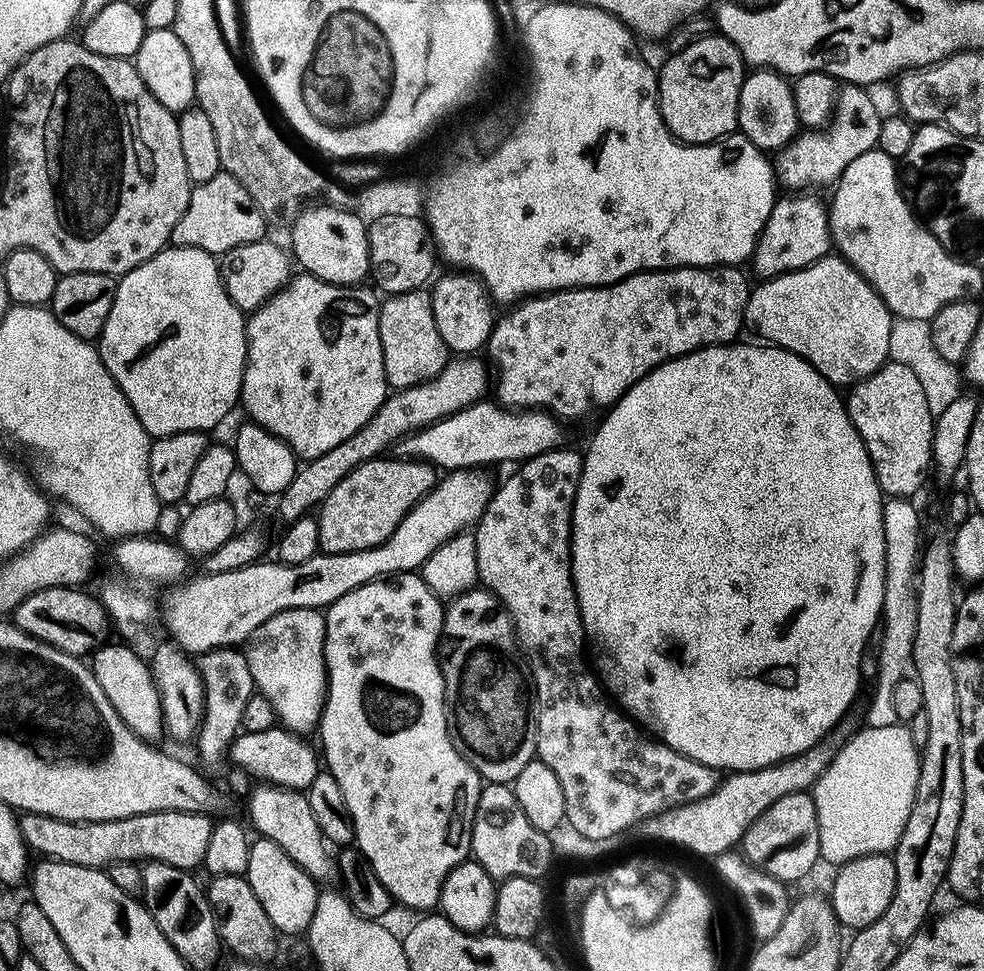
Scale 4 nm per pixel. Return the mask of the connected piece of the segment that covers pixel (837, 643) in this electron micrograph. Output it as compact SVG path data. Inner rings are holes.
M733 342L733 343L731 343L731 344L713 344L713 345L712 345L712 347L710 347L710 348L697 348L697 349L696 349L696 351L694 351L694 352L688 352L688 353L687 353L687 354L686 354L686 355L685 355L685 356L679 356L679 357L678 357L678 358L674 358L674 359L673 359L673 360L668 360L668 361L667 361L667 362L665 362L665 364L659 364L659 365L658 365L658 366L657 366L657 367L656 367L656 369L654 369L654 370L653 370L653 372L651 372L651 373L650 373L650 374L646 374L646 375L645 375L645 376L643 376L643 377L642 377L642 378L641 378L641 379L640 379L640 380L639 380L639 381L638 381L638 383L636 383L636 384L635 384L635 385L634 385L634 386L630 386L630 387L629 387L629 388L627 388L627 390L625 390L625 392L624 392L624 394L623 394L623 396L621 396L621 397L620 397L620 399L619 399L619 400L617 400L617 401L616 401L616 403L615 403L615 404L613 404L613 405L611 405L611 407L609 407L609 408L608 408L608 409L607 409L607 412L606 412L606 415L608 415L608 417L606 417L606 418L605 418L605 420L604 420L604 421L602 421L602 422L601 422L601 424L600 424L600 429L598 429L598 430L597 430L597 432L596 432L596 433L594 433L594 434L593 434L593 436L592 436L592 445L590 445L590 446L589 446L589 448L588 448L588 452L587 452L587 451L585 451L585 452L584 452L584 453L583 453L583 458L584 458L584 469L583 469L583 470L582 470L582 474L581 474L581 475L580 475L580 481L579 481L579 482L578 482L578 486L577 486L577 487L576 487L576 501L575 501L575 502L574 502L574 506L573 506L573 507L572 507L572 543L571 543L571 545L572 545L572 583L573 583L573 584L575 584L575 586L576 586L576 601L577 601L577 602L578 602L578 606L579 606L579 607L580 607L580 617L581 617L581 618L582 618L582 622L583 622L583 623L584 623L584 635L585 635L585 637L586 637L586 640L587 640L587 643L588 643L588 644L589 644L589 645L590 645L590 656L591 656L591 659L592 659L592 660L593 660L593 661L594 661L594 668L595 668L595 671L596 671L596 672L597 672L597 673L598 673L598 676L599 676L599 679L600 679L600 680L601 680L601 681L602 681L602 684L603 684L603 687L604 687L604 688L605 688L605 689L607 689L607 691L608 691L608 692L609 692L609 693L611 693L611 695L612 695L612 696L613 696L613 697L614 697L614 700L615 700L615 703L616 703L616 704L617 704L617 705L619 705L619 707L620 707L620 708L621 708L621 709L623 709L623 711L624 711L624 712L625 712L625 713L627 713L627 715L628 715L628 716L629 716L629 717L631 717L631 719L633 719L633 720L635 720L635 721L636 721L636 723L637 723L637 724L639 724L639 725L641 725L641 726L643 726L643 727L644 727L644 728L645 728L645 729L647 729L647 731L648 731L648 732L649 732L649 733L651 733L651 735L652 735L652 736L653 736L653 737L655 737L655 739L657 739L657 740L659 740L659 741L660 741L660 743L662 743L662 744L665 744L665 745L666 745L666 746L670 746L670 747L671 747L671 748L673 748L673 749L674 749L674 750L675 750L675 751L676 751L676 752L680 752L680 753L681 753L681 754L683 754L683 756L688 756L688 757L690 757L690 759L692 759L692 760L697 760L697 761L698 761L698 762L702 762L702 763L703 763L703 764L705 764L705 765L706 765L706 766L710 766L710 767L711 767L711 768L714 768L714 769L717 769L717 770L723 770L723 768L728 768L728 769L724 769L724 770L731 770L731 771L732 771L732 772L749 772L749 771L750 771L750 770L754 770L754 769L755 769L755 768L765 768L765 767L766 767L766 766L770 766L770 765L771 765L771 764L777 764L777 762L779 762L779 760L788 760L788 759L789 759L789 758L790 758L790 757L791 757L791 756L800 756L800 755L801 755L801 754L803 754L803 753L804 753L804 752L805 752L805 751L806 751L806 750L810 750L810 746L814 746L814 745L815 745L815 744L817 744L817 742L818 742L818 741L819 741L819 740L823 740L823 739L824 739L824 737L825 737L825 736L827 736L827 735L828 735L828 733L829 733L829 732L831 732L831 731L832 731L832 729L833 729L833 728L835 728L835 727L836 727L836 725L837 725L837 724L839 724L839 723L840 723L840 721L841 721L841 720L843 720L843 719L845 719L845 717L847 717L847 716L848 716L848 715L849 715L849 713L848 713L848 707L850 707L850 706L851 706L851 704L852 704L852 703L854 703L854 702L855 702L855 700L856 700L856 695L858 695L858 694L859 694L859 692L860 692L860 663L862 663L862 662L863 662L863 660L864 660L864 651L866 651L866 650L867 650L867 648L868 648L868 639L870 639L870 638L871 638L871 636L872 636L872 631L874 631L874 630L875 630L875 628L876 628L876 631L877 631L877 628L878 628L878 625L879 625L879 624L880 624L880 623L881 623L881 620L882 620L882 613L883 613L883 611L884 611L884 585L885 585L885 583L886 583L886 569L885 569L885 566L884 566L884 527L883 527L883 526L882 526L882 514L883 514L883 513L884 513L884 502L885 502L885 499L886 499L886 496L885 496L885 493L883 493L883 492L881 492L881 490L880 490L880 484L879 484L879 482L877 482L877 480L876 480L876 472L875 472L875 470L873 470L873 469L872 469L872 460L871 460L871 458L870 458L870 457L868 457L868 451L867 451L867 450L866 450L866 446L865 446L865 445L864 445L864 443L863 443L863 442L862 442L862 438L861 438L861 437L860 437L860 436L859 436L859 435L858 435L858 434L857 434L857 433L856 433L856 428L855 428L855 426L854 426L854 425L852 425L852 419L850 419L850 417L849 417L849 416L848 416L848 409L847 409L847 407L846 407L846 404L845 404L845 401L844 401L844 400L843 400L843 399L842 399L842 396L839 396L839 394L838 394L838 393L836 393L836 392L839 392L839 391L838 391L838 388L837 388L837 385L834 385L834 384L832 384L832 383L830 383L830 381L829 381L829 380L827 380L827 378L826 378L826 377L825 377L825 376L824 376L824 375L823 375L823 374L822 374L822 373L820 373L820 371L818 371L818 369L816 369L816 367L815 367L815 366L813 366L813 365L812 365L812 364L811 364L811 363L810 363L810 362L806 362L806 361L805 361L805 360L804 360L804 359L802 359L802 357L801 357L801 356L799 356L799 355L798 355L798 354L794 354L794 353L793 353L793 352L791 352L791 351L790 351L790 350L786 350L786 349L785 349L785 348L778 348L778 347L775 347L775 346L765 346L765 345L764 345L764 344L763 344L763 343L760 343L760 342L755 342L755 343L756 343L756 344L740 344L740 343L741 343L741 342Z

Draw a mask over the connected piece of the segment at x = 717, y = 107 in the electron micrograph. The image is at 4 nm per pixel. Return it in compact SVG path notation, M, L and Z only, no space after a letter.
M713 34L703 36L698 42L686 46L680 52L673 52L667 57L664 69L658 72L660 89L660 113L670 130L684 144L712 144L737 131L738 98L742 94L742 82L746 75L746 65L742 54L724 36Z

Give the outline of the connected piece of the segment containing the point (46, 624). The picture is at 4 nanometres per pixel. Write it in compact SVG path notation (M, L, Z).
M79 587L38 590L12 609L10 620L18 630L43 644L54 646L71 656L84 658L97 648L107 645L110 640L107 610L95 595L92 596L87 596Z

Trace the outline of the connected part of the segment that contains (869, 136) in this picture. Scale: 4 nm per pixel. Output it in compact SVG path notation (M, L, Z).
M844 84L836 93L836 111L832 114L832 119L822 128L815 130L804 130L792 137L789 144L779 149L780 164L778 160L778 180L784 184L788 190L816 190L819 184L835 185L840 179L842 170L858 158L858 154L866 154L866 150L877 147L878 134L880 133L880 121L882 112L876 109L876 104L872 101L872 96L867 87L858 84Z

